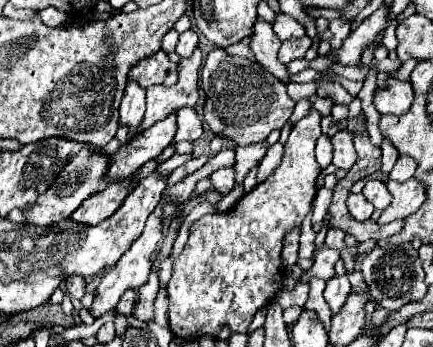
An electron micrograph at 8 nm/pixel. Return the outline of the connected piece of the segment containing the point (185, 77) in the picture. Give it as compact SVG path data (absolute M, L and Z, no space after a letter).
M199 56L181 58L179 68L179 80L173 86L151 86L147 88L147 112L143 116L143 124L139 126L139 132L143 128L153 126L159 120L165 120L171 112L175 112L181 106L195 106L199 98Z

